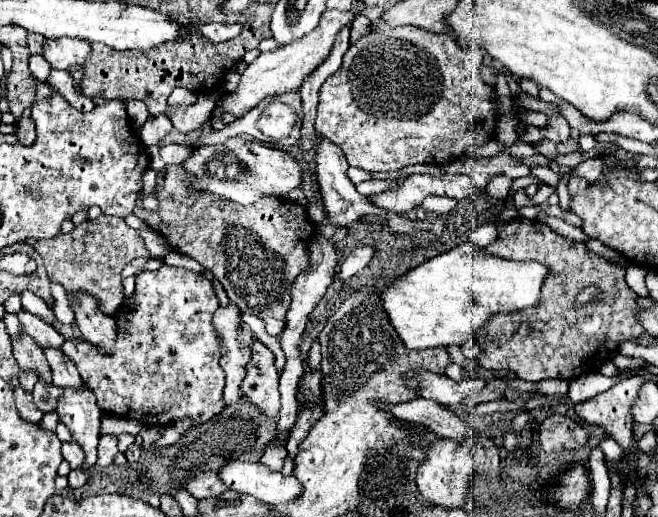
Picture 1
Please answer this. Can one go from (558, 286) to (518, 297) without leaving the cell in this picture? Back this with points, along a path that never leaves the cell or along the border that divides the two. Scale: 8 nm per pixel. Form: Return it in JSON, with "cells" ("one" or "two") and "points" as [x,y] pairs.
{"cells":"two","points":[[497,315],[511,314],[512,312],[538,306],[544,284],[549,277],[553,276],[550,267],[541,263]]}

